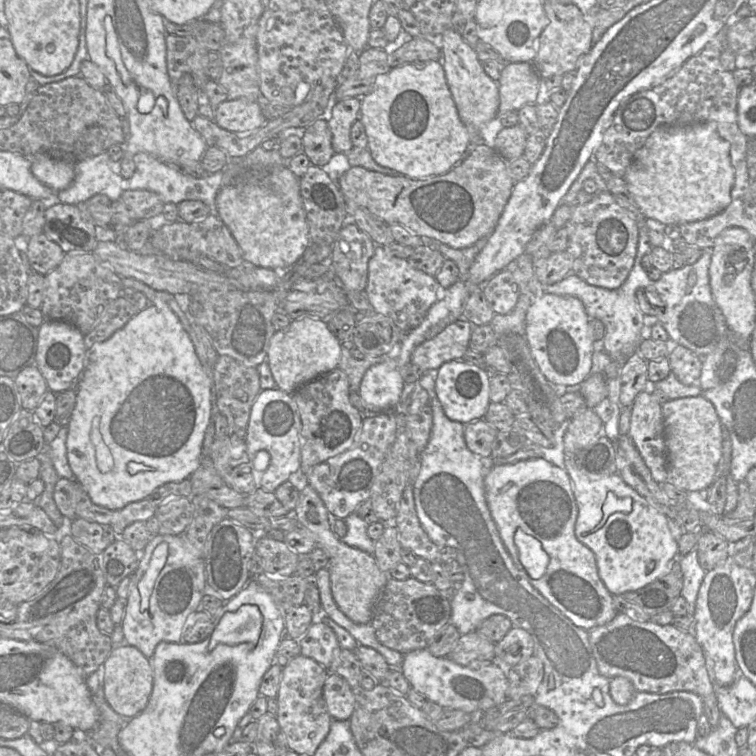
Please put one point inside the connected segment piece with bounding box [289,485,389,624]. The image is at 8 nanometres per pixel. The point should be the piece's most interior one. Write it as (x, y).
(357, 582)

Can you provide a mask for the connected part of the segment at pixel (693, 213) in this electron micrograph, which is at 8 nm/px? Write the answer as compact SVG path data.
M714 121L661 125L635 151L623 179L631 198L645 218L665 225L682 225L707 219L723 211L731 202L734 170L730 158L730 144L721 137Z

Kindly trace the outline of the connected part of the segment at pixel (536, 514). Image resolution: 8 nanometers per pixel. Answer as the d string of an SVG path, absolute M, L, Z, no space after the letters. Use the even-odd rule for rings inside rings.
M542 458L521 460L515 464L494 464L487 470L484 486L487 505L499 535L515 566L532 586L575 626L586 631L613 620L618 613L613 595L599 577L594 553L575 535L578 507L566 469Z

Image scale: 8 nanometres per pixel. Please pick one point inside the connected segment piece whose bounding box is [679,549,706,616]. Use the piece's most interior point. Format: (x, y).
(693, 574)

